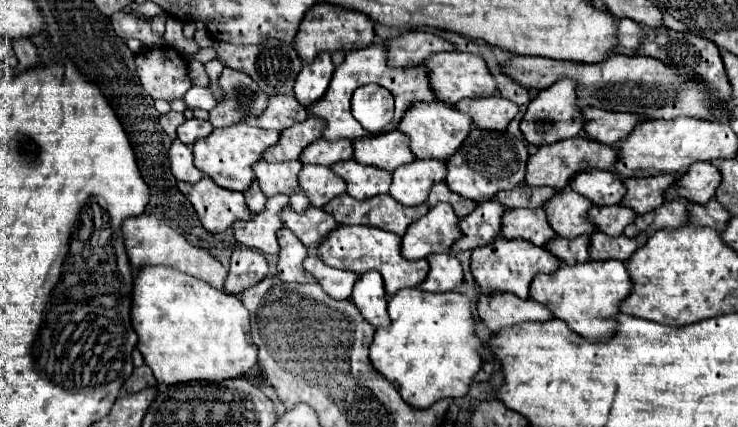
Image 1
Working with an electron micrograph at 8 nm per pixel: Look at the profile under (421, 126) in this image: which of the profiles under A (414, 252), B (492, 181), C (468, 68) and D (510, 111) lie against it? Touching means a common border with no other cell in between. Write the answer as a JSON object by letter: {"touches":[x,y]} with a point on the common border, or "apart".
{"A":"apart","B":{"touches":[461,144]},"C":{"touches":[445,102]},"D":{"touches":[465,115]}}

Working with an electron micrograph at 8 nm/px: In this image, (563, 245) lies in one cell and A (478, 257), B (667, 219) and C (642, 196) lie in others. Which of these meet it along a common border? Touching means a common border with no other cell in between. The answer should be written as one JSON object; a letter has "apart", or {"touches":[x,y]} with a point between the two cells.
{"A":{"touches":[552,254]},"B":"apart","C":"apart"}

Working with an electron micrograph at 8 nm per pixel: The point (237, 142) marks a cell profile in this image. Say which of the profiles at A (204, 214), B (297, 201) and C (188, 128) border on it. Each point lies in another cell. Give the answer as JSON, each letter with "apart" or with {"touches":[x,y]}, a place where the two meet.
{"A":{"touches":[221,186]},"B":{"touches":[253,170]},"C":{"touches":[203,136]}}

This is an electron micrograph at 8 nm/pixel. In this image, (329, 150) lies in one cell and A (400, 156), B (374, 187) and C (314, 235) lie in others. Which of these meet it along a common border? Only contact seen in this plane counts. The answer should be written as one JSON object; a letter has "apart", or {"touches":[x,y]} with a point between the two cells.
{"A":{"touches":[352,148]},"B":{"touches":[341,160]},"C":"apart"}

